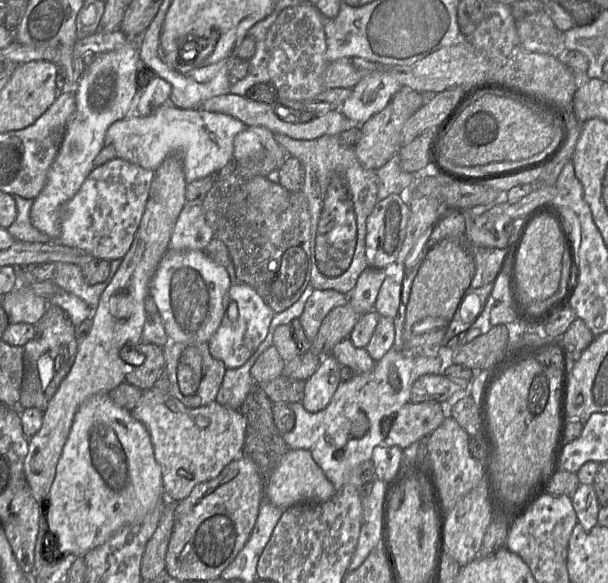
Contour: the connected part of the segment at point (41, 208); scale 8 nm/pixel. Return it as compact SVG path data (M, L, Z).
M134 45L96 54L80 76L75 91L76 110L69 120L58 154L47 175L40 194L33 199L30 219L32 225L58 241L61 233L63 208L78 192L86 177L94 168L94 159L104 146L108 128L128 116L131 101L138 92L136 74L143 65Z

